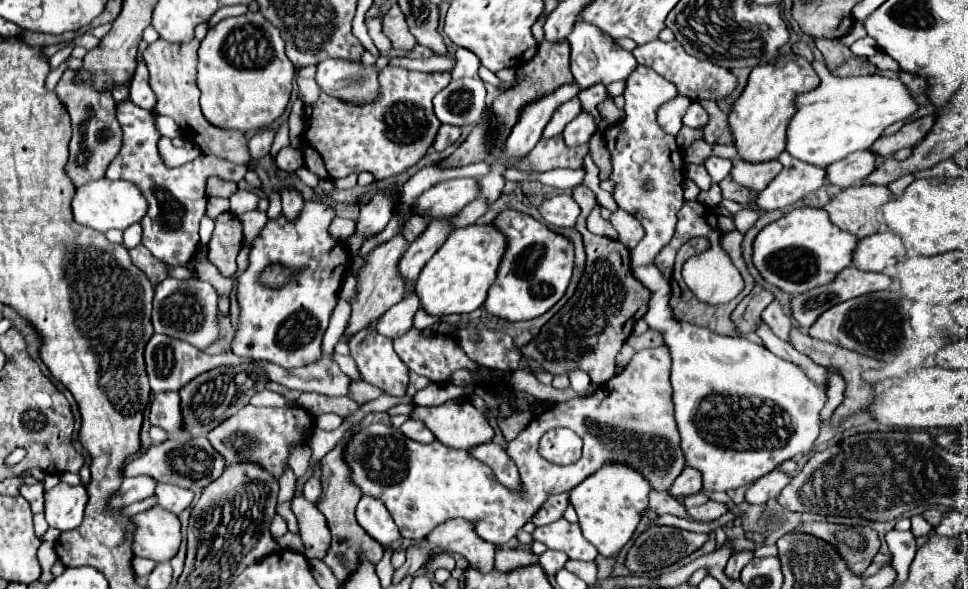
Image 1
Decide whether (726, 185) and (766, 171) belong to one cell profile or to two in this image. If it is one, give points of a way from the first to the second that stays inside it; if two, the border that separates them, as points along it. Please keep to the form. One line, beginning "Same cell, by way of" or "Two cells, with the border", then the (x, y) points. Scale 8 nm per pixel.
Two cells, with the border (730, 175), (733, 177), (733, 180), (737, 184), (743, 185), (745, 188), (747, 188), (747, 190), (750, 190), (752, 193), (757, 193)

